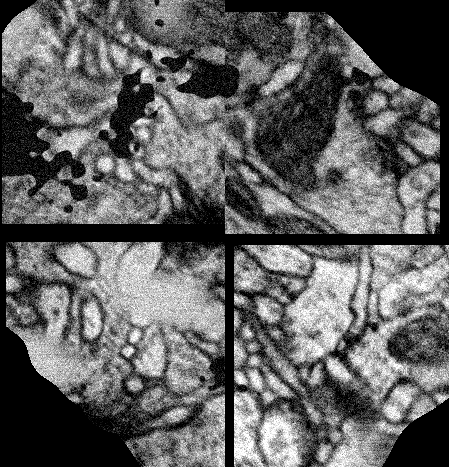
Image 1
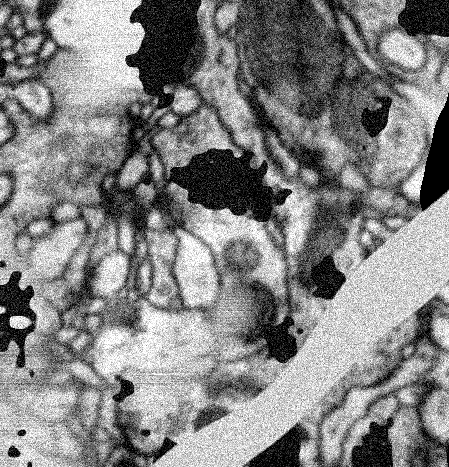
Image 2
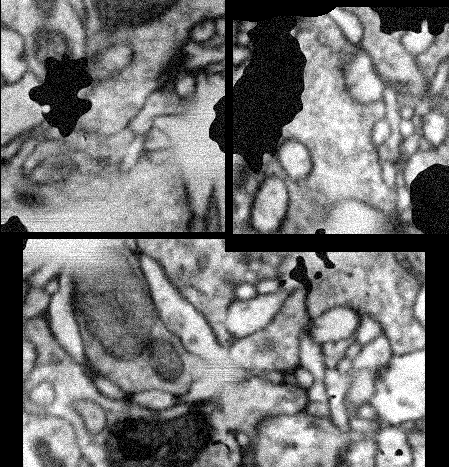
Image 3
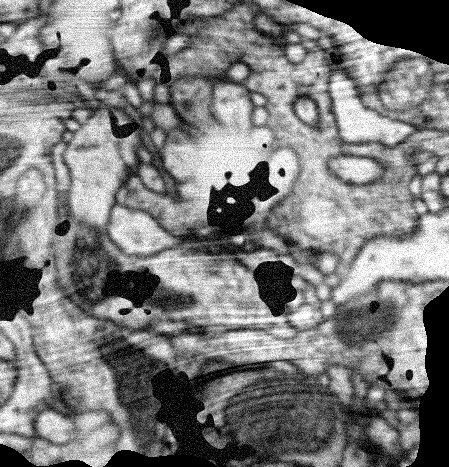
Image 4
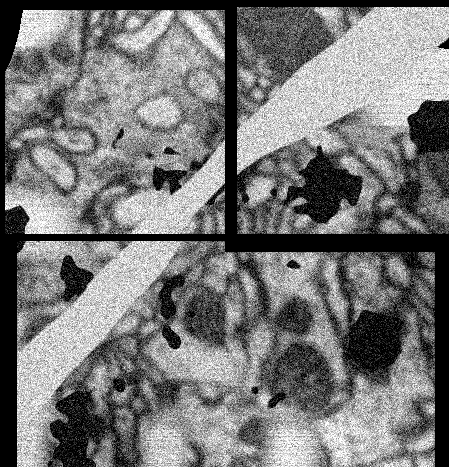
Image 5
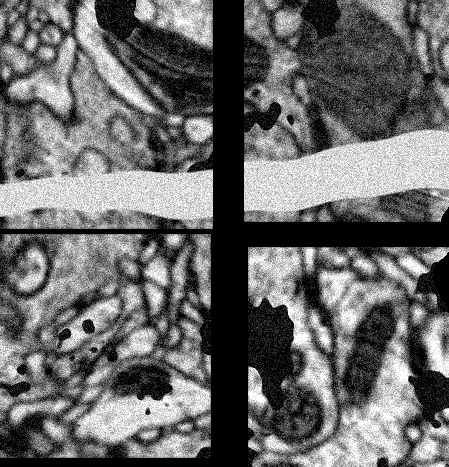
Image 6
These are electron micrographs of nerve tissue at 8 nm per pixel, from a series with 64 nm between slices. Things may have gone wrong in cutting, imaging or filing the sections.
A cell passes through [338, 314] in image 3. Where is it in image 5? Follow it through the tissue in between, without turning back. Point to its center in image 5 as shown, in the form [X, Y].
[220, 276]

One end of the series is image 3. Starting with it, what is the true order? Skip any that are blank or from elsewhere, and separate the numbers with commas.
3, 1, 4, 2, 6, 5

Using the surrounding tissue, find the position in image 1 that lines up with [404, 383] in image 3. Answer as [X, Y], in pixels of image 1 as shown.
[314, 317]

